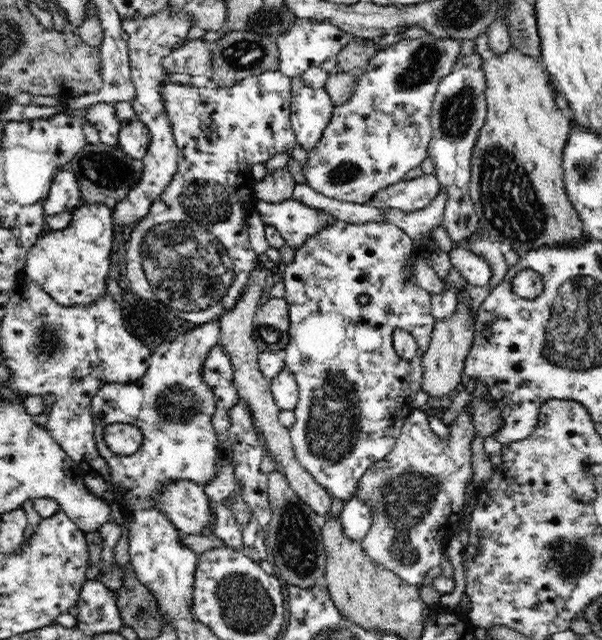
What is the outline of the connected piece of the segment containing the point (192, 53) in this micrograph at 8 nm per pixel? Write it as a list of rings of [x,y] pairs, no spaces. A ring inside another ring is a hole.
[[[203,38],[190,39],[163,57],[161,66],[168,73],[208,74],[211,70],[210,44]]]

